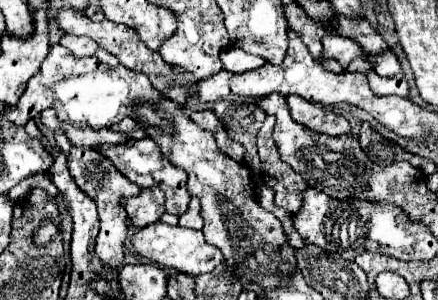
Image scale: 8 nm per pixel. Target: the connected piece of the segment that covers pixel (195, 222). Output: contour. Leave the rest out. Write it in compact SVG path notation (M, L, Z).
M196 197L190 199L190 207L184 215L180 215L180 225L182 227L192 227L192 229L202 229L202 215L200 215L200 201Z

